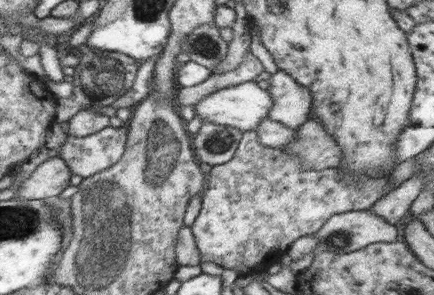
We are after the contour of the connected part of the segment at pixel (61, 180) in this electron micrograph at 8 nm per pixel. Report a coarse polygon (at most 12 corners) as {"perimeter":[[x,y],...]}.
{"perimeter":[[61,154],[21,183],[17,197],[50,199],[69,188],[73,173]]}

